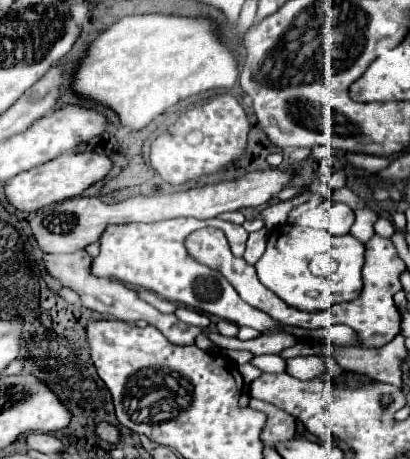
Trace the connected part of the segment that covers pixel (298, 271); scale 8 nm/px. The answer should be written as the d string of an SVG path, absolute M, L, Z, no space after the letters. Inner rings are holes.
M284 224L272 228L266 252L256 262L256 270L260 282L280 296L288 306L306 312L318 312L336 302L350 302L360 294L362 264L364 244L352 234L334 236L326 230ZM322 252L328 252L330 256L322 256Z

